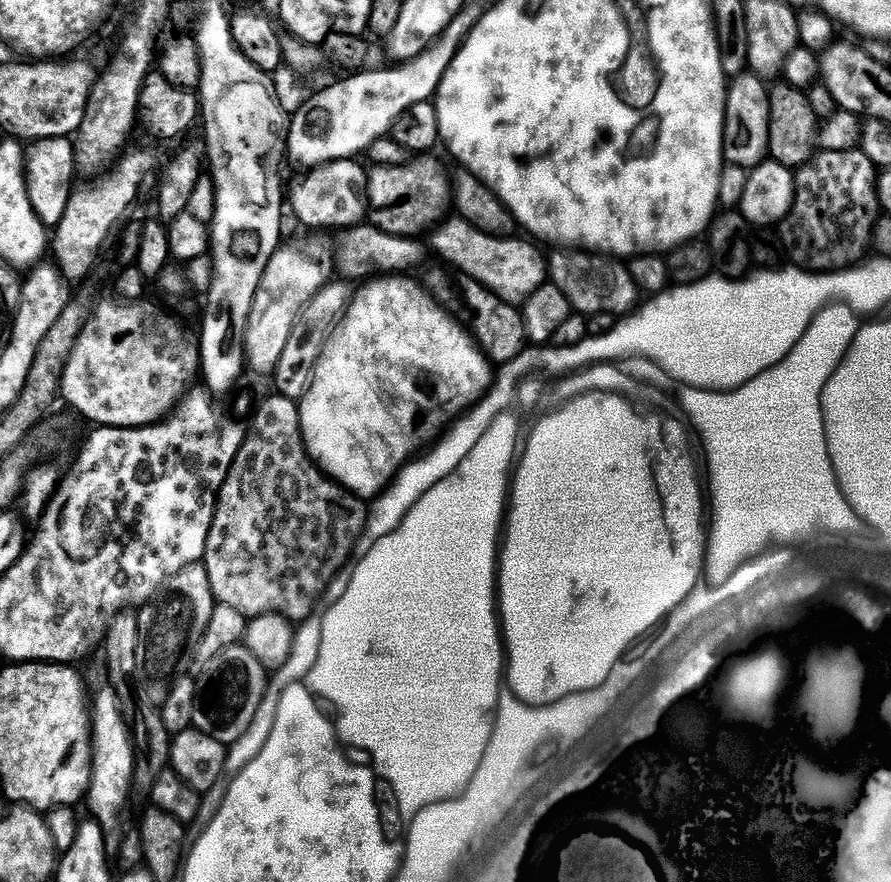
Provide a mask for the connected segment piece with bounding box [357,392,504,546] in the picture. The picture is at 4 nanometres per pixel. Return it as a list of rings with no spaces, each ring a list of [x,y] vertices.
[[[494,392],[483,397],[476,405],[473,405],[466,413],[463,413],[446,431],[444,438],[430,451],[420,458],[415,457],[405,464],[397,473],[395,480],[377,497],[370,506],[366,516],[365,529],[361,532],[357,541],[359,546],[368,546],[370,540],[386,534],[404,514],[404,510],[414,502],[414,498],[424,490],[430,490],[450,475],[470,454],[470,450],[481,441],[482,436],[492,425],[494,418],[503,411],[503,402],[500,395]]]

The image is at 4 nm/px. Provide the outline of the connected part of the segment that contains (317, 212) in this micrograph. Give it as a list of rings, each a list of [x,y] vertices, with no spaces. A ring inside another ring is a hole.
[[[355,159],[328,160],[311,169],[312,173],[292,192],[292,212],[308,228],[344,228],[366,212],[369,173]]]

